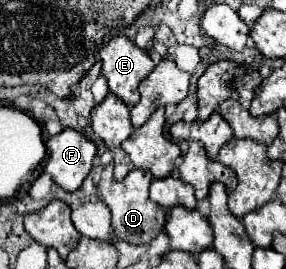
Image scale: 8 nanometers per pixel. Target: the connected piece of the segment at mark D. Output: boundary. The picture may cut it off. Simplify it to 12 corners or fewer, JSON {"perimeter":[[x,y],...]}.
{"perimeter":[[104,166],[100,200],[118,240],[140,246],[164,230],[166,210],[148,198],[152,176],[122,182]]}

